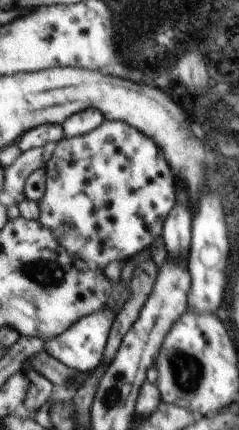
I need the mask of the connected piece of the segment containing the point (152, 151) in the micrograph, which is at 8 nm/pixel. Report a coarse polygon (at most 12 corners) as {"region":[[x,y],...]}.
{"region":[[104,119],[56,143],[38,221],[104,270],[163,234],[176,178]]}

